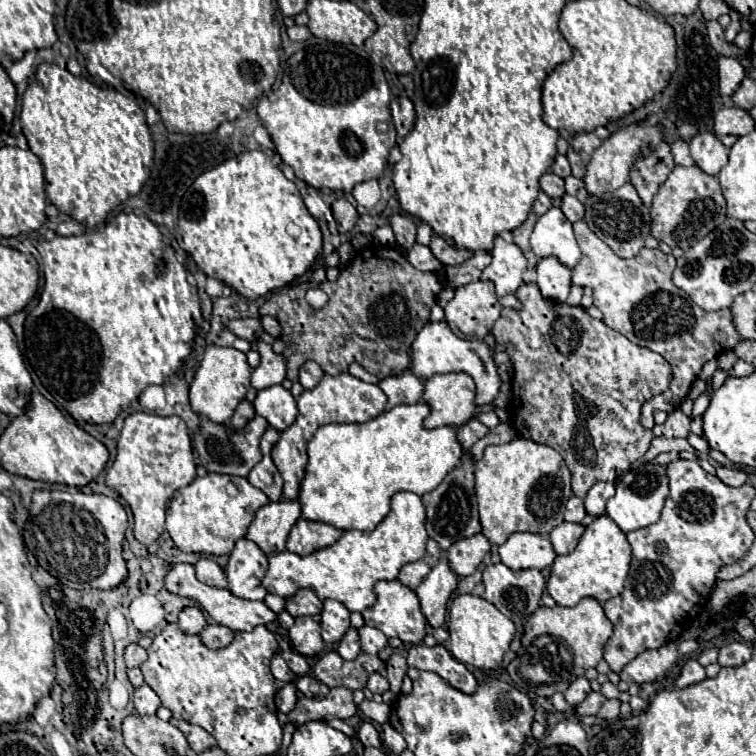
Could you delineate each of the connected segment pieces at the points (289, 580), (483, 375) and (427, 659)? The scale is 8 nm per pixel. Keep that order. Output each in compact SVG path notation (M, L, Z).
M395 492L391 496L389 514L371 532L345 530L341 538L323 550L307 556L281 552L269 558L269 570L263 586L283 598L289 598L299 588L309 588L319 600L339 600L349 612L363 612L375 604L373 586L379 580L395 580L401 566L419 560L425 554L425 506L413 492Z
M427 322L423 330L417 334L413 342L413 372L421 378L427 380L433 374L451 374L451 372L465 372L469 374L476 384L477 406L481 404L493 404L501 378L497 374L497 364L493 360L493 350L483 342L483 340L465 340L459 338L451 332L447 322Z
M421 642L411 646L409 656L407 656L407 664L413 666L413 668L437 672L451 686L455 686L457 690L463 690L465 694L471 694L477 688L477 680L467 670L467 666L463 662L459 662L457 658L453 658L449 654L449 650L439 646L439 644L433 646L433 648L429 648L429 646L421 644Z

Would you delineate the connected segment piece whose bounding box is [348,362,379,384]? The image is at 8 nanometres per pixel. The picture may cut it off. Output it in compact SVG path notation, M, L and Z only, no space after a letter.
M353 362L352 364L349 365L348 372L351 375L353 375L365 382L369 382L369 383L373 383L373 384L379 383L379 380L375 375L368 373L361 366L359 366L359 364L357 364L356 362Z

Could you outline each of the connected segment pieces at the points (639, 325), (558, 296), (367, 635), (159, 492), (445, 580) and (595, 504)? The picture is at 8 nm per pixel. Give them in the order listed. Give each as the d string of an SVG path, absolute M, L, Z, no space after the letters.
M583 220L575 222L573 230L583 252L579 266L573 270L573 284L593 288L593 304L603 312L603 322L609 328L621 332L639 346L655 350L671 364L673 378L669 390L653 396L641 408L641 424L645 428L653 428L655 422L651 414L655 410L677 410L687 398L691 384L701 374L703 364L709 358L715 358L721 350L725 352L735 348L743 338L733 324L731 310L699 310L699 306L695 306L695 302L691 302L691 298L671 282L671 274L675 270L673 254L643 248L637 256L625 260L619 258L605 242L601 242Z
M541 258L537 264L537 282L543 298L551 302L565 302L571 288L571 270L557 258Z
M363 626L363 628L359 628L359 642L361 642L361 648L365 654L377 656L377 652L387 646L387 636L377 628Z
M137 412L125 418L117 442L117 458L107 470L105 484L119 492L119 496L129 504L135 516L135 540L149 546L165 530L165 510L167 500L175 490L187 486L195 474L195 456L187 424L179 416L157 416Z
M443 556L439 564L429 572L429 576L415 588L421 604L421 612L431 628L443 626L445 608L451 592L457 588L457 576L451 572L447 558Z
M597 482L585 496L585 510L591 516L601 516L605 512L605 504L615 494L613 482Z

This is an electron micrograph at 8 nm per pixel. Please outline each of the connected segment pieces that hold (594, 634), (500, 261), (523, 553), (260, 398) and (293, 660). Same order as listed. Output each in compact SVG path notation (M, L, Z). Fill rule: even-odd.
M583 598L575 608L565 608L565 606L539 606L533 616L529 618L527 626L525 626L525 636L523 636L523 644L531 644L537 636L543 634L551 634L551 636L559 636L563 638L571 648L573 648L573 664L577 670L587 670L591 666L597 666L601 656L603 656L603 646L609 640L609 634L613 632L611 620L605 616L603 606L599 600L595 598Z
M497 236L491 250L491 264L483 270L481 278L491 280L495 284L497 296L515 294L515 290L523 284L525 268L527 268L527 258L523 256L521 248Z
M531 532L511 534L509 540L497 548L497 554L499 560L511 570L525 570L525 568L541 570L545 566L551 566L555 560L551 542L545 536Z
M271 386L261 392L257 392L257 398L253 402L255 412L263 416L271 428L277 432L283 432L289 428L297 418L297 404L289 390L283 386Z
M293 650L281 652L281 656L285 658L287 666L289 666L289 668L291 668L291 672L295 674L295 678L299 678L299 676L303 676L303 674L309 674L309 672L311 672L311 668L309 668L309 664L307 664L305 656L301 656L301 654L293 652Z

